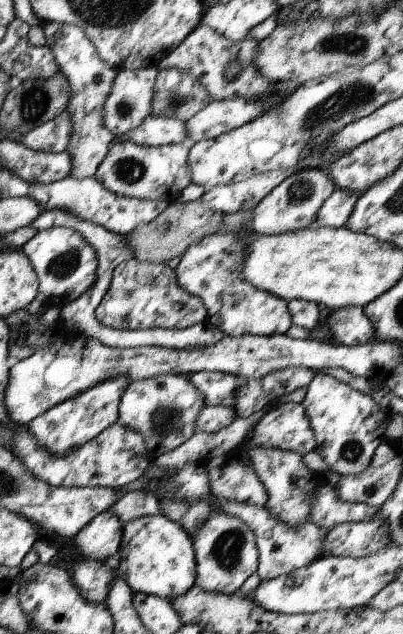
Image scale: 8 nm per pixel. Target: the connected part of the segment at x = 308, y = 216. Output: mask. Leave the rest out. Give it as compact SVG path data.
M324 168L300 169L298 173L290 175L278 187L274 187L256 205L256 208L252 211L253 220L250 229L260 235L279 235L288 231L314 227L318 209L322 207L322 203L325 203L328 197L332 196L336 189L333 180Z

